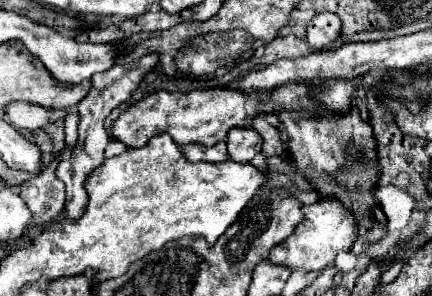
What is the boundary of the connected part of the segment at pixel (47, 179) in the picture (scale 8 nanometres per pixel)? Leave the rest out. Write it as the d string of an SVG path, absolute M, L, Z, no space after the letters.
M58 154L40 174L32 176L30 180L18 186L18 194L26 202L28 210L32 212L32 220L38 226L52 224L64 212L66 190L64 184L55 175L59 162Z

